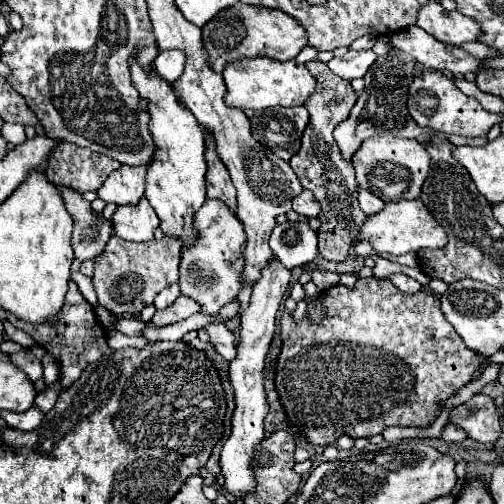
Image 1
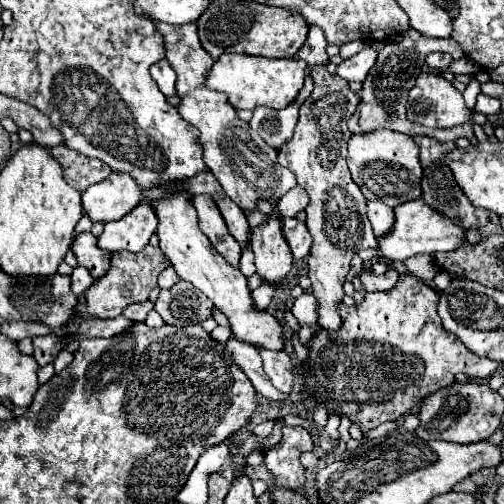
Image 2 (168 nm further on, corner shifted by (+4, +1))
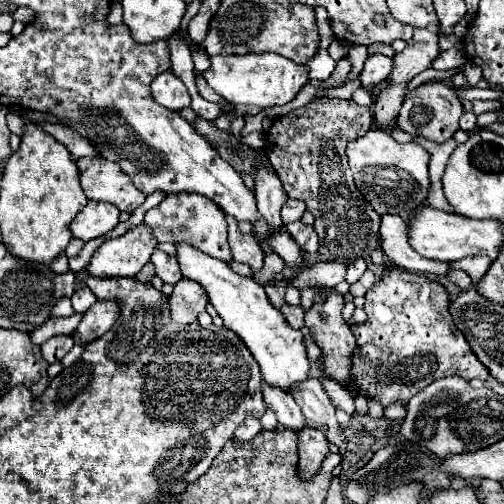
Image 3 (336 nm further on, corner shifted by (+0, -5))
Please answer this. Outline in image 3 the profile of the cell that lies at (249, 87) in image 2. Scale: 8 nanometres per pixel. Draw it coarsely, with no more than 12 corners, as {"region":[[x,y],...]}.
{"region":[[276,53],[216,55],[208,85],[232,105],[284,105],[308,67]]}

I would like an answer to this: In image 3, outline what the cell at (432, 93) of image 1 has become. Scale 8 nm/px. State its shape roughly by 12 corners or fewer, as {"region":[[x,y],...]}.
{"region":[[440,81],[404,97],[402,131],[444,143],[464,113]]}

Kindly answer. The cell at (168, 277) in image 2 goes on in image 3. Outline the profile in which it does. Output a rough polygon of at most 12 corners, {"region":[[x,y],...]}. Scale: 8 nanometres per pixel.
{"region":[[156,249],[152,253],[156,275],[176,285],[182,279],[176,257]]}

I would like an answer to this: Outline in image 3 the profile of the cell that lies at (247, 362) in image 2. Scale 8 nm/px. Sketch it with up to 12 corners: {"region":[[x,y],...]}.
{"region":[[262,385],[266,405],[290,431],[306,427],[306,417],[290,393]]}

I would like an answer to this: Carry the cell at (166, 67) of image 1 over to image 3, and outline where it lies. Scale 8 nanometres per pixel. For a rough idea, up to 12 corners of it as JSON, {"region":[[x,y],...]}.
{"region":[[170,71],[152,81],[152,99],[170,111],[190,105],[188,89]]}

